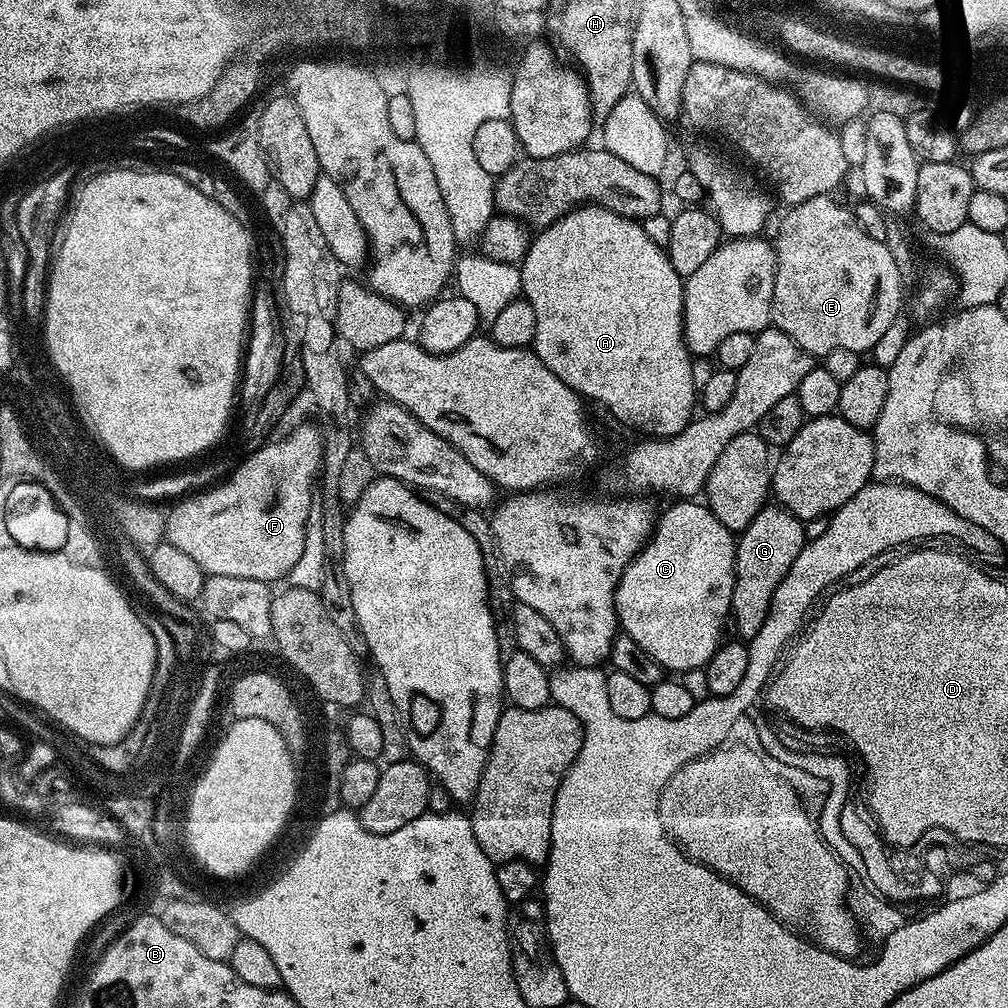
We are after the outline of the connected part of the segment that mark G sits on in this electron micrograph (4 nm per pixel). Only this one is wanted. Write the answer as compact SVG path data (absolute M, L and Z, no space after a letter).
M772 502L761 510L746 526L744 532L739 533L736 541L736 581L734 582L734 594L732 595L732 611L730 618L736 623L736 636L741 641L747 642L762 630L762 622L766 622L768 611L774 598L774 590L778 590L778 582L790 574L790 566L794 566L794 558L802 554L806 541L804 539L804 521L798 519L790 510L781 508L779 504Z

